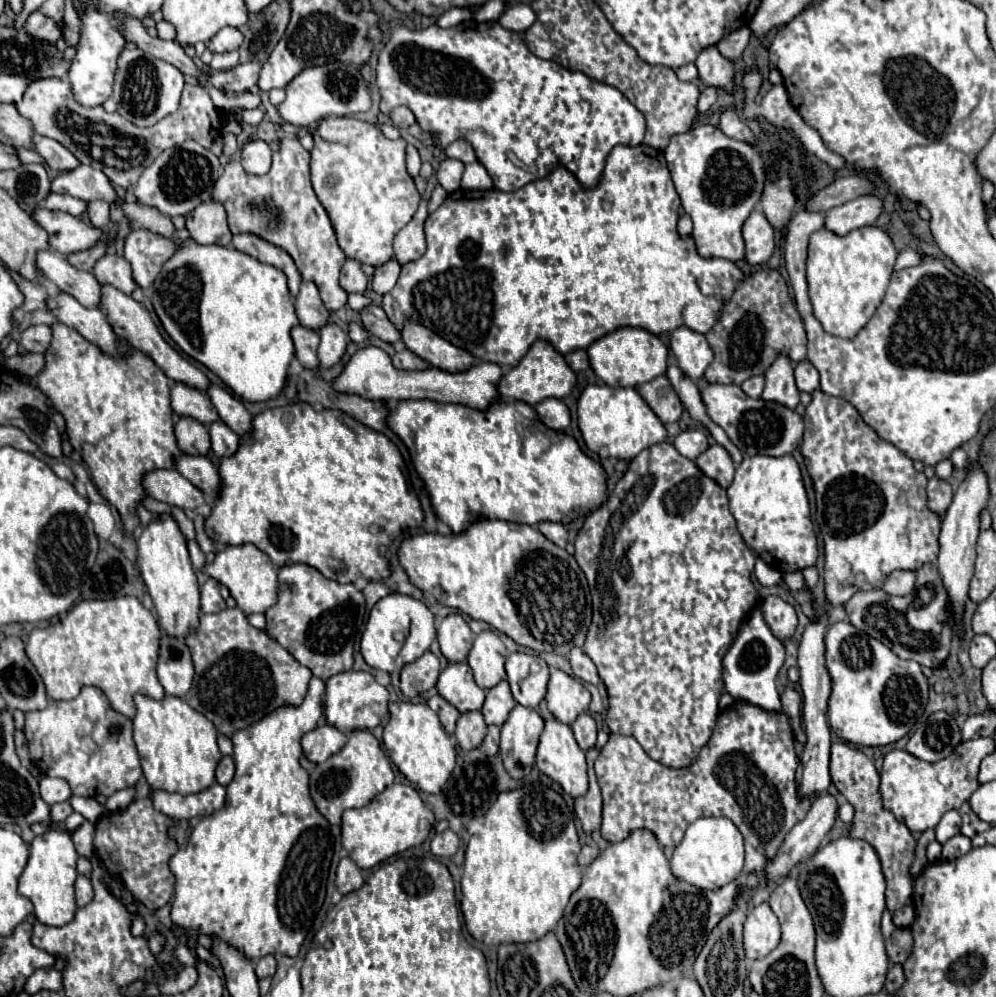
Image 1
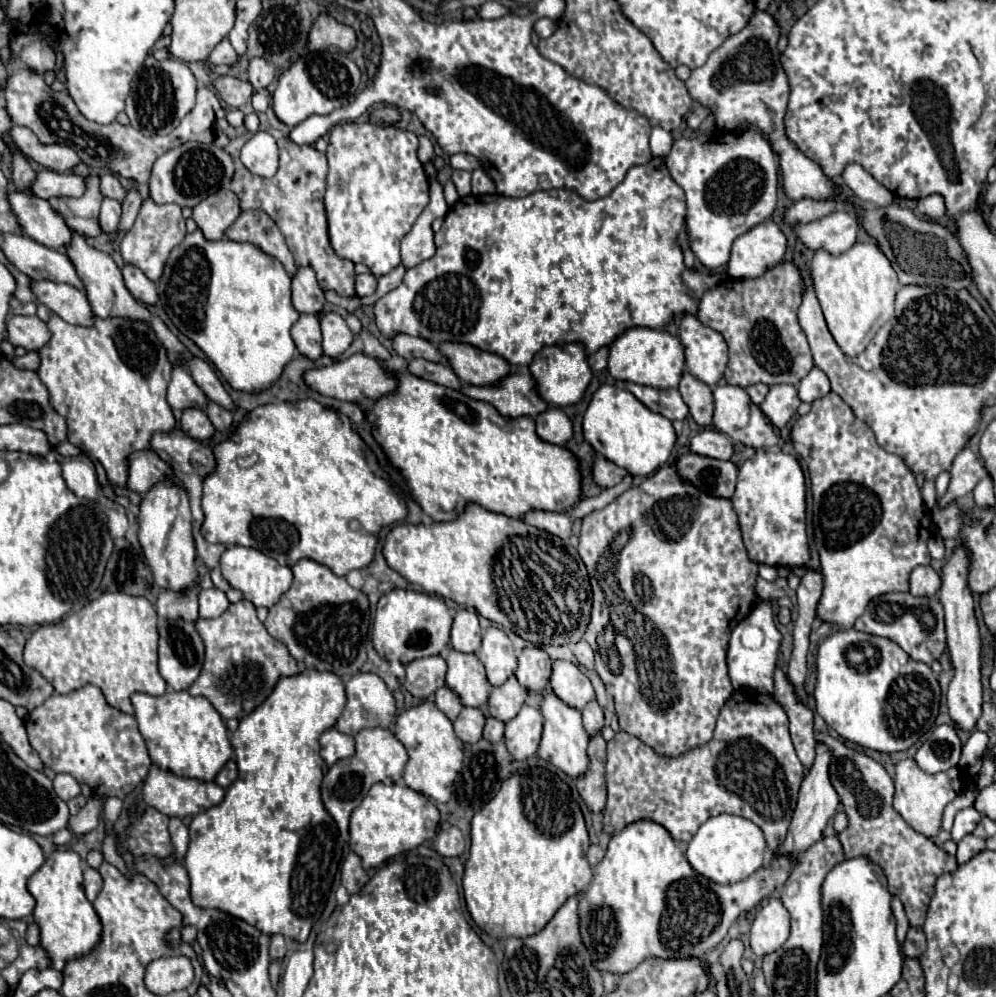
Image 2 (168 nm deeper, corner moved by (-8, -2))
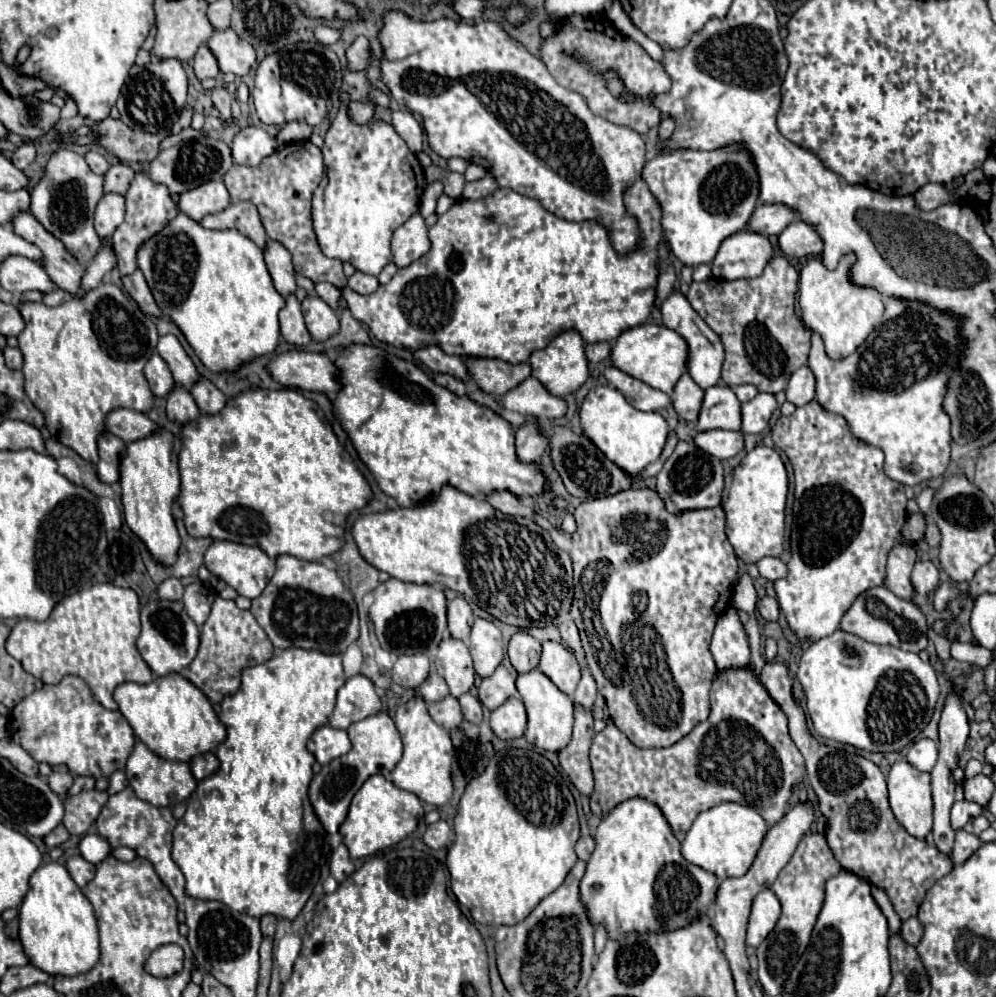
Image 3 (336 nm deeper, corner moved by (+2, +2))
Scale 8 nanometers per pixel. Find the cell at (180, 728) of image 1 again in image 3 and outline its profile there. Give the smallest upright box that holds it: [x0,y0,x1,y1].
[113,672,225,762]

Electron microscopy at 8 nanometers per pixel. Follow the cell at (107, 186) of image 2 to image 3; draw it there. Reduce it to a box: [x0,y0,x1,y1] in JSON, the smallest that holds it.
[85,150,109,174]

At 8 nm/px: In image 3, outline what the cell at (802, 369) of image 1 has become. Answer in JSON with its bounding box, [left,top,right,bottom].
[785,366,815,406]

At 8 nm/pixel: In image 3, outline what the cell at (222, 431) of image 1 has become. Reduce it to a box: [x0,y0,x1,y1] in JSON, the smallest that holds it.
[191,376,225,414]

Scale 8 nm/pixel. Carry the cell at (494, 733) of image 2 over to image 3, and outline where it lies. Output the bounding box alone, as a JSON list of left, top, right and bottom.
[459,692,481,724]

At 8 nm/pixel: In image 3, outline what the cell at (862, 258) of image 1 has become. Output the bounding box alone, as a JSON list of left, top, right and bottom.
[799,254,883,360]

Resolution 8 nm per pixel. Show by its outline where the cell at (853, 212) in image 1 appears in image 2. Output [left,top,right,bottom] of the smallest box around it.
[795,212,859,254]

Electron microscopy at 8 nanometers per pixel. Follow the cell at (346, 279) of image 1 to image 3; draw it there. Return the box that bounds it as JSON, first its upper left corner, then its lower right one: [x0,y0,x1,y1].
[347,272,379,294]

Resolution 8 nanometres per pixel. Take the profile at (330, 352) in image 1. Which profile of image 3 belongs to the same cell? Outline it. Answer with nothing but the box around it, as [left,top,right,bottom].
[301,296,339,342]

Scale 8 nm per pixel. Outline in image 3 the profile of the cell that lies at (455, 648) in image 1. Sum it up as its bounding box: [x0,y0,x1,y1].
[447,596,475,642]

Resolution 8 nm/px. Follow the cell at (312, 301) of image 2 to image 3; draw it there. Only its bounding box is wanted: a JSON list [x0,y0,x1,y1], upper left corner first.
[263,238,297,296]

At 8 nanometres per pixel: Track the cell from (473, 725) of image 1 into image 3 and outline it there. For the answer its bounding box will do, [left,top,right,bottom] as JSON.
[427,694,463,730]

